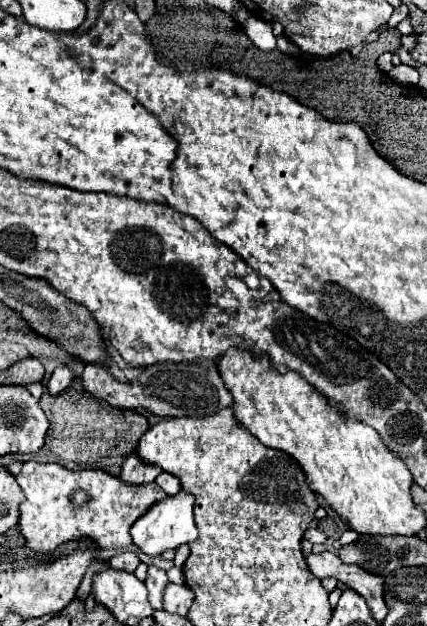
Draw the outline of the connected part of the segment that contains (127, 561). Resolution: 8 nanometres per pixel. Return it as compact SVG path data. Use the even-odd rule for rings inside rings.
M120 553L108 561L108 567L116 569L116 571L130 571L132 573L138 567L138 563L140 561L138 561L136 553Z

